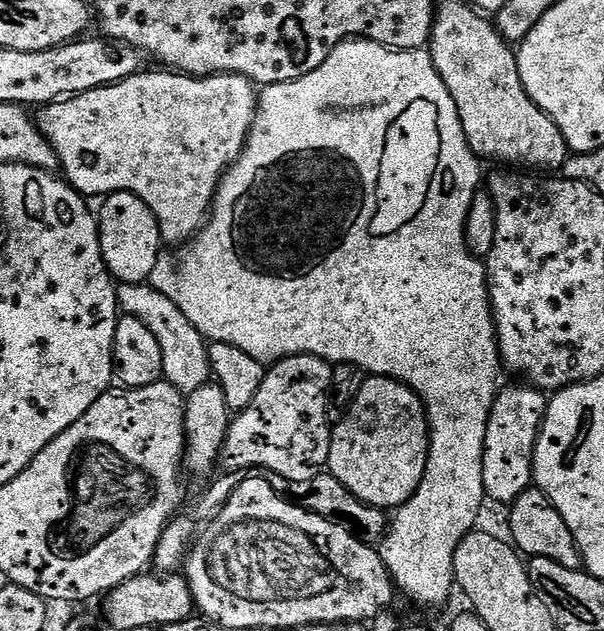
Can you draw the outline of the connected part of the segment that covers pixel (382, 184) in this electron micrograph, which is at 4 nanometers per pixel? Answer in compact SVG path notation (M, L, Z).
M354 38L354 39L352 39L352 40L345 40L345 41L344 41L344 42L343 42L343 43L341 43L341 44L340 44L340 45L339 45L339 46L335 46L335 50L331 50L331 54L330 54L330 55L329 55L329 57L328 57L328 58L327 58L327 62L323 62L323 66L319 66L319 70L311 70L311 74L303 74L303 78L295 78L295 82L283 82L283 83L282 83L282 84L267 84L267 85L264 85L264 87L262 87L262 88L261 88L261 89L260 89L260 92L259 92L259 99L258 99L258 102L257 102L257 116L256 116L256 117L255 117L255 119L253 119L253 125L252 125L252 126L251 126L251 130L250 130L250 131L249 131L249 137L248 137L248 138L247 138L247 142L246 142L246 143L245 143L245 149L243 149L243 150L242 150L242 152L241 152L241 156L240 156L240 157L239 157L239 158L238 158L238 159L237 159L237 160L236 160L236 162L235 162L235 163L233 163L233 164L232 164L232 165L231 165L231 166L230 166L230 168L226 168L226 169L225 169L225 175L224 175L224 176L222 176L222 177L221 177L221 185L219 185L219 186L218 186L218 187L217 187L217 197L215 197L215 198L214 198L214 200L213 200L213 206L212 206L212 209L211 209L211 215L210 215L210 216L209 216L209 217L208 217L208 219L206 219L206 221L205 221L205 223L204 223L204 225L203 225L203 227L202 227L202 229L201 229L201 231L200 231L200 232L198 232L198 233L197 233L197 235L196 235L196 236L194 236L194 237L193 237L193 239L192 239L192 240L190 240L190 241L188 241L188 243L186 243L186 244L185 244L185 245L184 245L184 247L182 247L182 248L181 248L181 249L180 249L180 252L181 252L181 251L182 251L182 252L181 252L181 257L179 257L179 258L178 258L178 260L177 260L177 264L176 264L176 262L175 262L175 261L173 261L173 260L172 260L172 258L171 258L171 257L169 257L169 254L165 254L165 255L162 255L162 257L161 257L161 259L160 259L160 260L158 260L158 261L157 261L157 265L156 265L156 266L155 266L155 270L154 270L154 271L153 271L153 272L152 272L152 273L151 273L151 274L150 274L150 275L149 275L149 279L148 279L148 283L150 283L150 284L152 284L152 286L153 286L153 288L154 288L154 289L155 289L155 290L159 290L159 291L160 291L160 292L162 292L162 293L163 293L163 294L167 294L167 298L171 298L171 302L175 302L175 306L179 306L179 310L183 310L183 314L187 314L187 322L191 322L191 326L195 326L195 330L199 330L199 334L200 334L200 335L201 335L201 336L203 336L203 337L205 337L205 339L206 339L206 341L209 341L209 342L212 342L212 343L214 343L214 344L226 344L226 345L227 345L227 346L239 346L239 350L243 350L243 354L251 354L251 358L255 358L255 359L256 359L256 360L257 360L257 361L259 361L259 363L260 363L260 364L264 364L264 365L266 365L266 366L272 366L272 365L274 365L274 364L276 364L276 363L277 363L277 361L278 361L278 360L286 360L286 358L288 358L288 356L318 356L318 358L319 358L319 359L320 359L320 360L326 360L326 362L327 362L327 363L328 363L328 364L329 364L329 365L330 365L330 366L336 366L336 365L339 365L339 364L350 364L350 365L351 365L351 366L355 366L355 367L356 367L356 368L359 368L359 369L361 369L361 371L362 371L362 372L364 372L364 373L366 373L366 374L368 374L368 375L369 375L369 376L386 376L386 378L388 378L388 379L389 379L389 380L398 380L398 381L399 381L399 382L400 382L400 383L401 383L401 384L405 384L405 385L406 385L406 386L408 386L408 388L412 388L412 390L413 390L413 393L414 393L414 394L415 394L415 395L416 395L416 396L417 396L417 397L418 397L418 398L420 398L420 400L421 400L421 405L422 405L422 406L424 406L424 408L425 408L425 417L426 417L426 418L427 418L427 422L428 422L428 423L429 423L429 457L428 457L428 458L427 458L427 466L426 466L426 467L425 467L425 473L424 473L424 474L423 474L423 482L419 482L419 490L415 490L415 494L414 494L414 495L413 495L413 496L412 496L412 498L410 498L410 500L409 500L409 501L408 501L408 502L406 502L406 503L405 503L405 504L403 504L403 505L401 505L401 507L400 507L400 508L398 508L398 509L396 509L396 512L395 512L395 515L394 515L394 516L397 516L397 517L395 517L395 518L394 518L394 520L393 520L393 517L392 517L392 520L391 520L391 523L390 523L390 524L389 524L389 525L388 525L388 528L387 528L387 531L386 531L386 533L385 533L385 538L384 538L384 540L382 540L382 541L381 541L381 543L380 543L380 545L379 545L379 551L380 551L380 553L381 553L381 561L382 561L382 562L384 562L384 563L385 563L385 569L386 569L386 570L388 570L388 572L389 572L389 575L390 575L390 576L392 576L392 577L393 577L393 582L394 582L394 585L396 585L396 587L397 587L397 588L398 588L398 589L399 589L399 592L400 592L400 595L401 595L401 592L402 592L402 594L403 594L403 595L405 595L405 596L410 596L410 598L411 598L411 599L413 599L413 600L414 600L414 602L415 602L415 603L417 603L417 604L422 604L422 606L423 606L423 607L425 607L425 608L437 608L437 607L439 607L439 606L440 606L440 604L445 604L445 603L447 603L447 602L448 602L448 600L449 600L449 595L451 595L451 594L452 594L452 592L455 592L455 581L454 581L454 579L453 579L453 575L454 575L454 574L455 574L455 550L459 550L459 542L463 542L463 538L464 538L464 537L465 537L465 535L467 535L467 534L468 534L468 532L472 532L472 531L474 531L474 529L476 529L476 528L477 528L477 527L478 527L478 524L477 524L477 519L479 519L479 518L480 518L480 516L481 516L481 507L483 507L483 506L484 506L484 504L487 504L487 497L486 497L486 494L485 494L485 487L484 487L484 486L483 486L483 450L484 450L484 449L485 449L485 439L486 439L486 438L487 438L487 422L488 422L488 421L489 421L489 415L490 415L490 414L491 414L491 406L492 406L492 405L493 405L493 400L494 400L494 398L495 398L495 397L496 397L496 396L497 396L497 393L498 393L498 391L499 391L499 383L498 383L498 384L497 384L497 371L499 371L499 370L500 370L500 371L502 371L502 368L503 368L503 365L502 365L502 362L501 362L501 352L500 352L500 350L498 350L498 349L497 349L497 327L496 327L496 326L494 326L494 324L493 324L493 304L492 304L492 303L491 303L491 301L490 301L490 300L489 300L489 273L488 273L488 271L487 271L487 268L486 268L486 265L485 265L485 264L484 264L484 263L483 263L483 260L482 260L482 257L479 257L479 256L474 256L474 255L473 255L473 253L472 253L472 252L470 252L470 250L469 250L469 247L468 247L468 246L467 246L467 242L466 242L466 241L465 241L465 223L466 223L466 222L467 222L467 214L468 214L468 213L469 213L469 211L470 211L470 210L471 210L471 202L472 202L472 201L473 201L473 199L474 199L474 198L475 198L475 194L476 194L476 193L477 193L477 192L478 192L478 191L479 191L479 189L480 189L480 188L481 188L481 187L482 187L482 184L483 184L483 176L482 176L482 180L481 180L481 167L483 167L483 164L482 164L482 161L481 161L481 160L480 160L480 159L479 159L479 157L478 157L478 156L476 156L476 155L475 155L475 153L473 153L473 151L472 151L472 150L471 150L471 146L470 146L470 145L469 145L469 143L468 143L468 142L467 142L467 138L466 138L466 137L465 137L465 135L464 135L464 134L463 134L463 122L459 122L459 110L455 110L455 98L451 98L451 90L447 90L447 86L443 86L443 78L439 78L439 70L435 70L435 66L434 66L434 65L433 65L433 59L432 59L432 58L430 58L430 57L429 57L429 54L428 54L428 51L425 51L425 50L418 50L418 51L415 51L415 52L399 52L399 51L396 51L396 50L394 50L394 49L391 49L391 48L385 48L385 47L384 47L384 46L382 46L382 44L376 44L376 43L375 43L375 42L371 42L371 41L370 41L370 40L363 40L363 39L360 39L360 38Z

